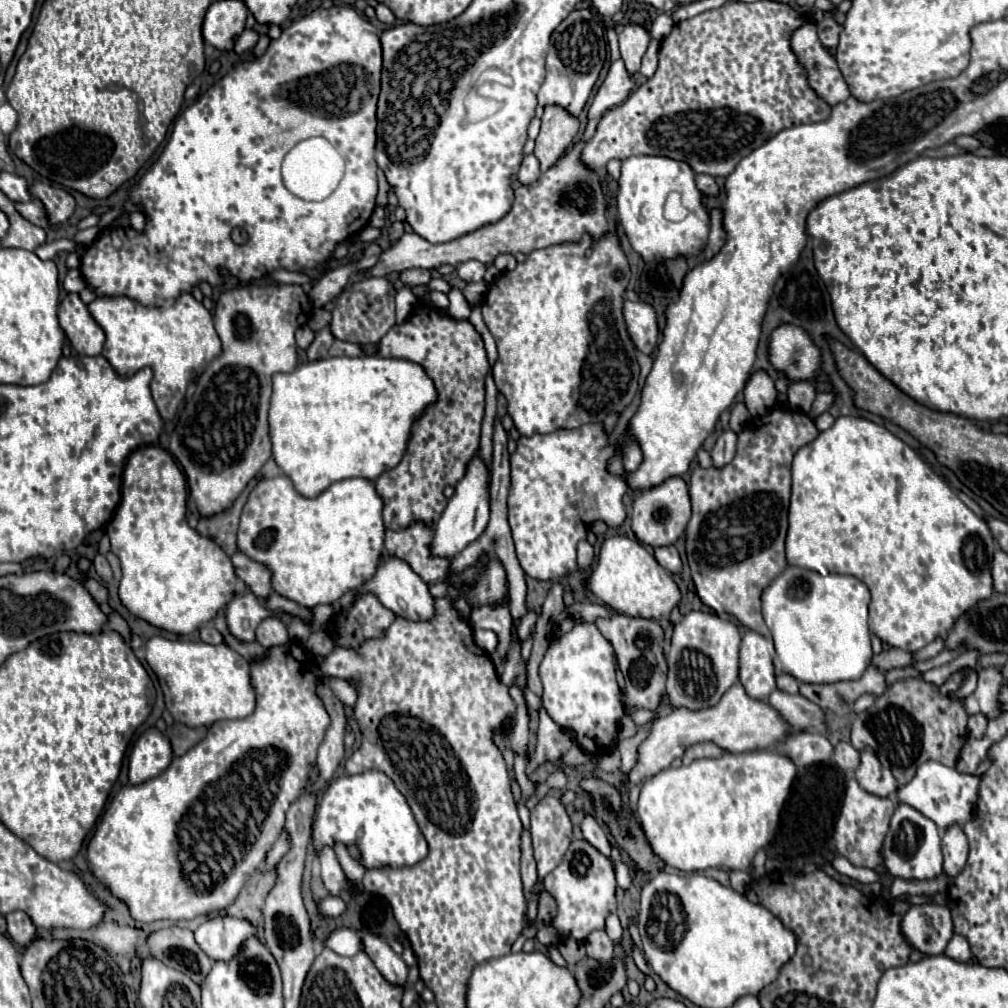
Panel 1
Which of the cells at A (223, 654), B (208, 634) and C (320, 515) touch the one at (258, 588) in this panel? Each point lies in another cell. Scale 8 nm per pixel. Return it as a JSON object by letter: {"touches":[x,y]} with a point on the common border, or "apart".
{"A":"apart","B":"apart","C":{"touches":[260,564]}}

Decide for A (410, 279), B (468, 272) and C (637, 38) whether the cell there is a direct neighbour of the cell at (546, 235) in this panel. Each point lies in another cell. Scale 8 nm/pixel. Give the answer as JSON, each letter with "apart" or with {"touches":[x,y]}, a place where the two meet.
{"A":{"touches":[417,267]},"B":{"touches":[472,259]},"C":{"touches":[625,68]}}

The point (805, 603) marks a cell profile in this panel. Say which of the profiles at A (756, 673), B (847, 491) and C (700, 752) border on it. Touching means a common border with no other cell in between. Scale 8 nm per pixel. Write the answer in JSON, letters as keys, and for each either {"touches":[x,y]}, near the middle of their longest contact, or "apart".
{"A":{"touches":[773,644]},"B":{"touches":[842,574]},"C":"apart"}

